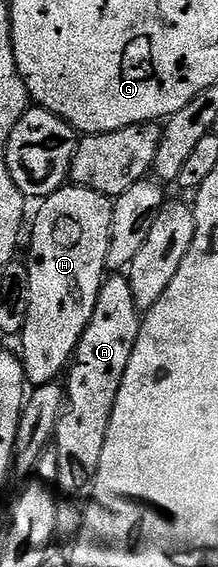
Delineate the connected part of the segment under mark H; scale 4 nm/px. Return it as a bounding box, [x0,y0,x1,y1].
[18,183,112,386]

